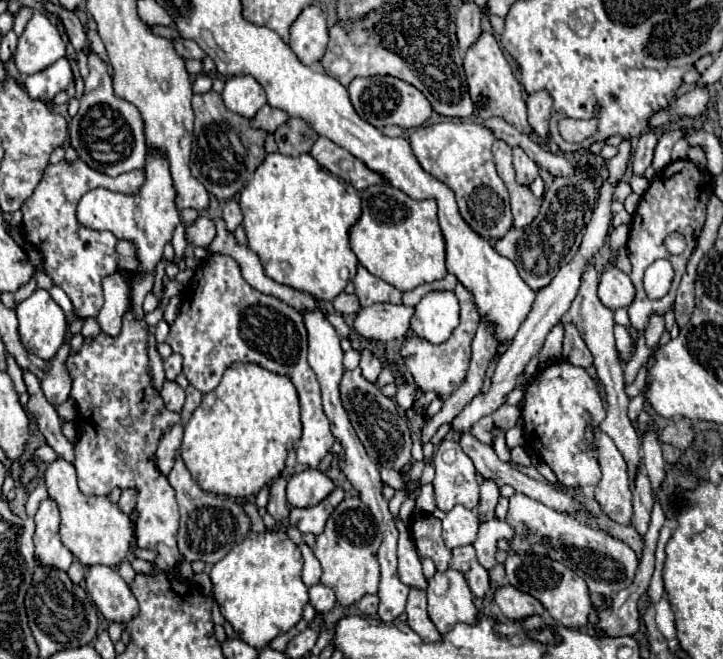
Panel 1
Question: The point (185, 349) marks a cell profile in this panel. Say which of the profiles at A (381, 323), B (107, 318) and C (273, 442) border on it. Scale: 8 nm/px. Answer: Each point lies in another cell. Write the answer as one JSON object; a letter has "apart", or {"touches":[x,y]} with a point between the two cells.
{"A":"apart","B":"apart","C":{"touches":[271,371]}}

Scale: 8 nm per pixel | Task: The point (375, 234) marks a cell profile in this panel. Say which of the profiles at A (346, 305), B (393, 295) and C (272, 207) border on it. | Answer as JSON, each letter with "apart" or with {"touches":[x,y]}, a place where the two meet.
{"A":"apart","B":{"touches":[381,278]},"C":{"touches":[353,225]}}

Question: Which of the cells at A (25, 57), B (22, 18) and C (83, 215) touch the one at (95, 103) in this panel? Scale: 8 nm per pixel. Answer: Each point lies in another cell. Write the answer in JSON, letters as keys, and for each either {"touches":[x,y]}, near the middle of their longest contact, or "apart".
{"A":"apart","B":"apart","C":{"touches":[145,158]}}

